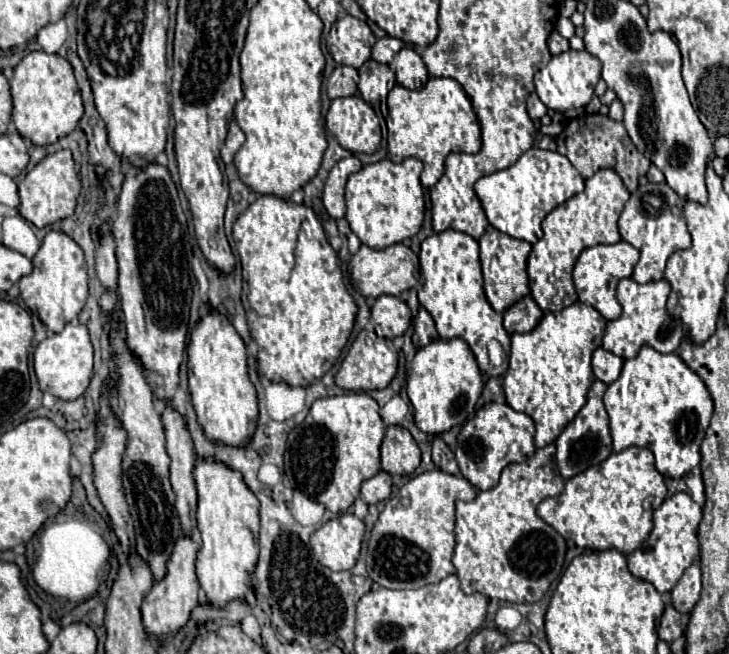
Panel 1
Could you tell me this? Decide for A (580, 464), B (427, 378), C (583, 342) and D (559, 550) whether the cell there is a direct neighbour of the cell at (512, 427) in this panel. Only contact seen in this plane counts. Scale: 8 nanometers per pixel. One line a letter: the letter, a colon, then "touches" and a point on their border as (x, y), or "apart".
A: apart
B: touches (469, 418)
C: touches (529, 417)
D: touches (503, 469)

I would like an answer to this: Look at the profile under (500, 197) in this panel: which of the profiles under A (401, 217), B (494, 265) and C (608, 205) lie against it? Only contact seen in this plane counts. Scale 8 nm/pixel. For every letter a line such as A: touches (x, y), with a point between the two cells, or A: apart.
A: apart
B: touches (510, 235)
C: touches (556, 207)

